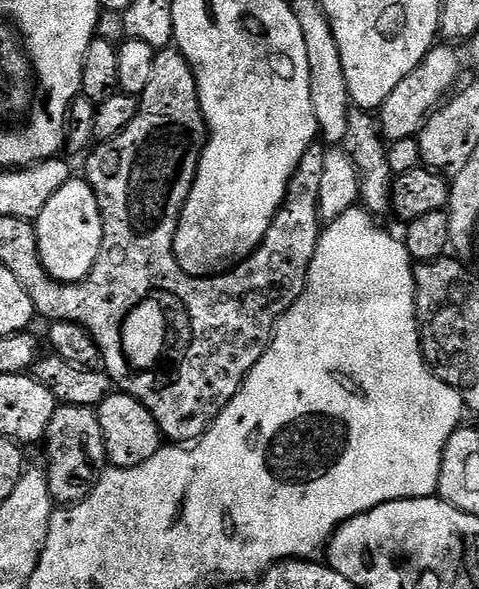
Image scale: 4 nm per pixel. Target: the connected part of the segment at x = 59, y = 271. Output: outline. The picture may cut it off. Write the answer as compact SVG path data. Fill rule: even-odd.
M73 176L69 182L62 184L62 188L46 200L46 208L42 208L40 215L34 219L34 225L40 263L54 280L81 282L92 271L102 248L104 221L96 193L87 180Z

